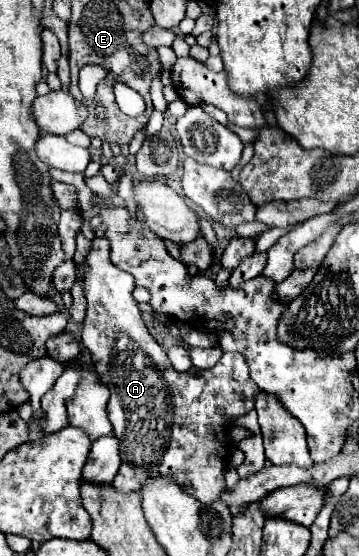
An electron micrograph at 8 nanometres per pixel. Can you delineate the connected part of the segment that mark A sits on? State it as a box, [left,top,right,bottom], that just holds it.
[82,238,258,504]

